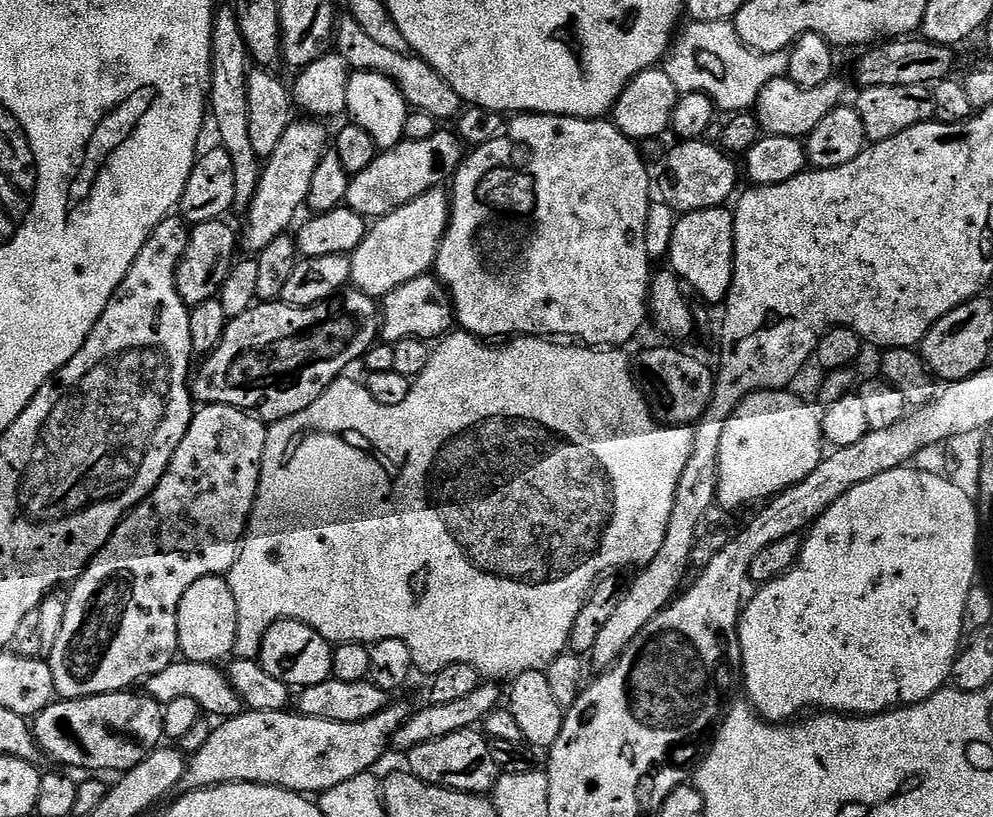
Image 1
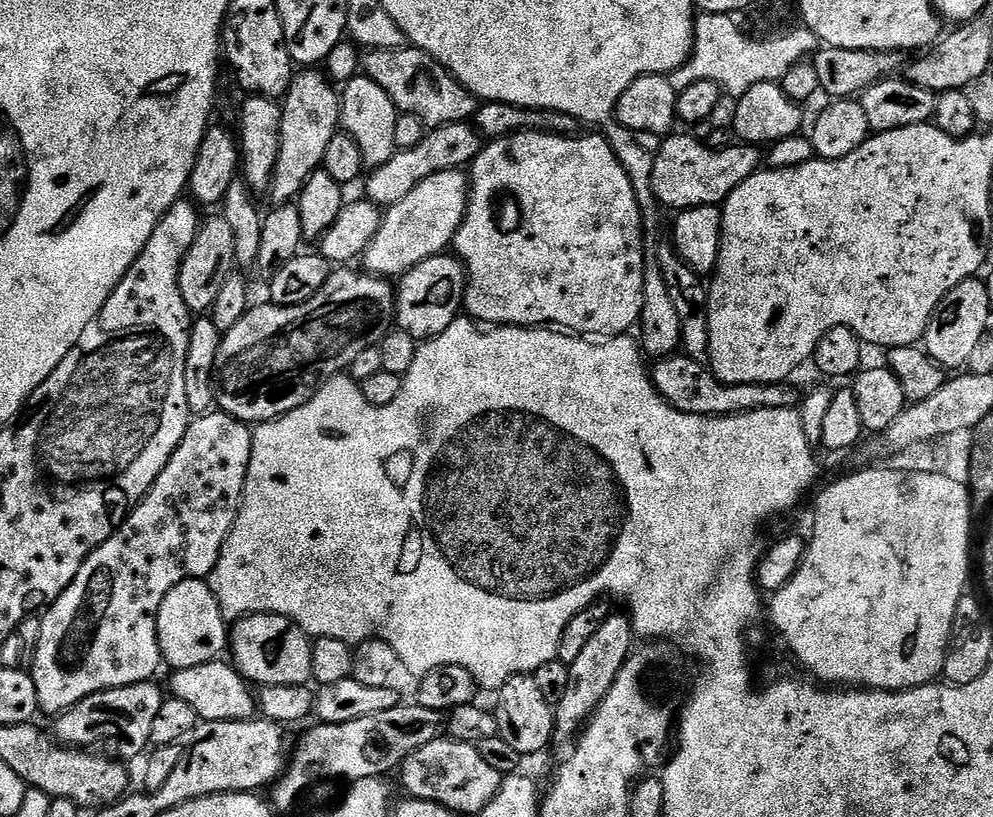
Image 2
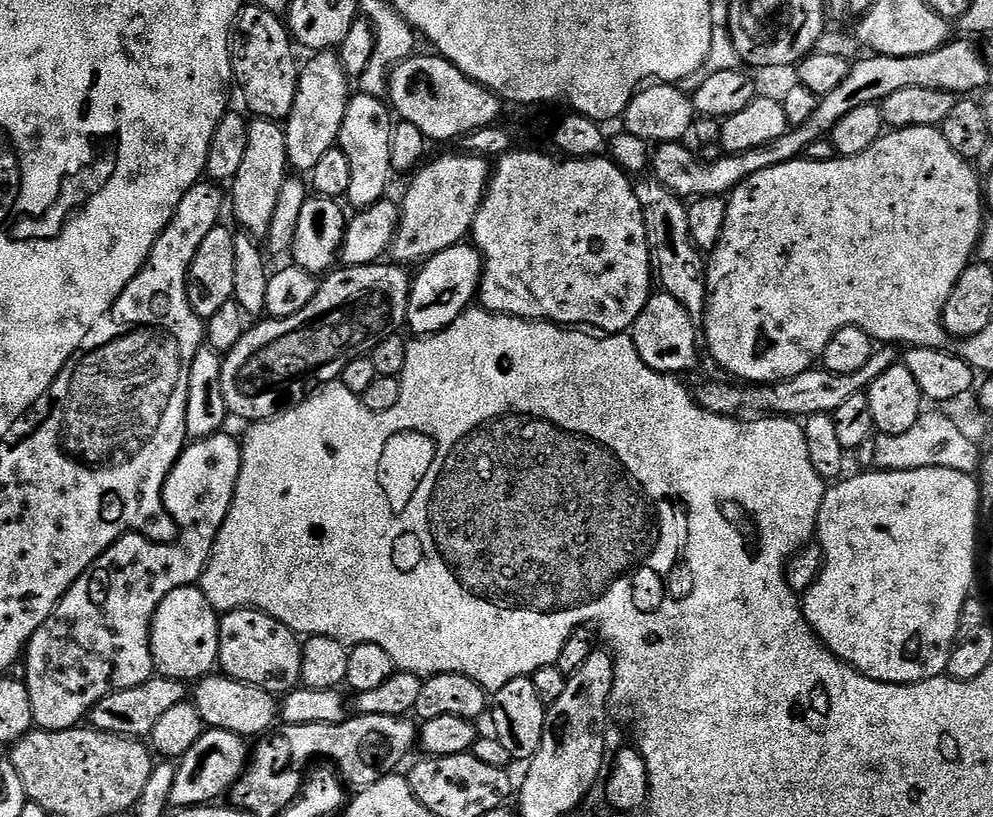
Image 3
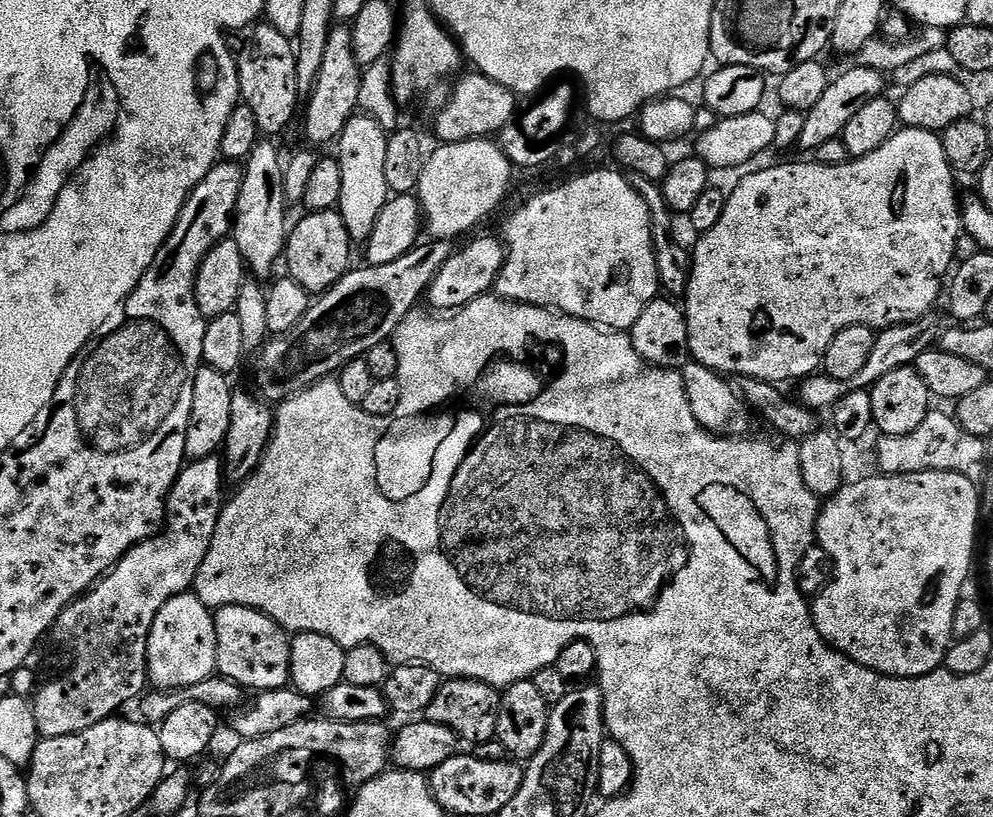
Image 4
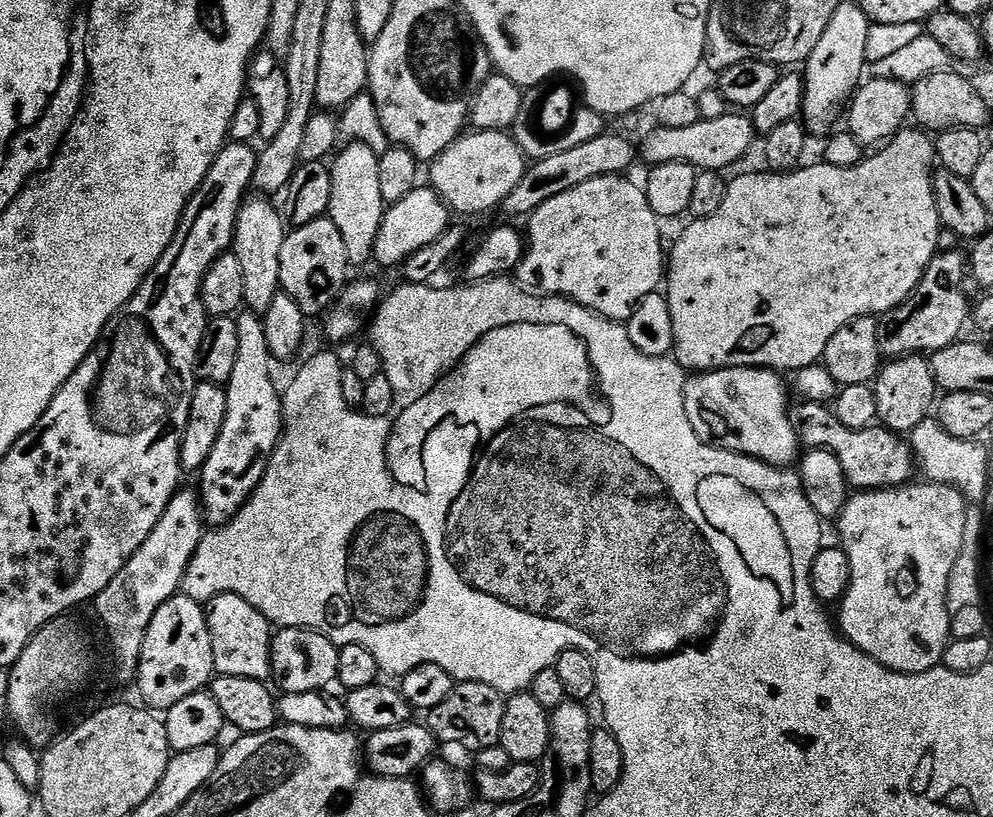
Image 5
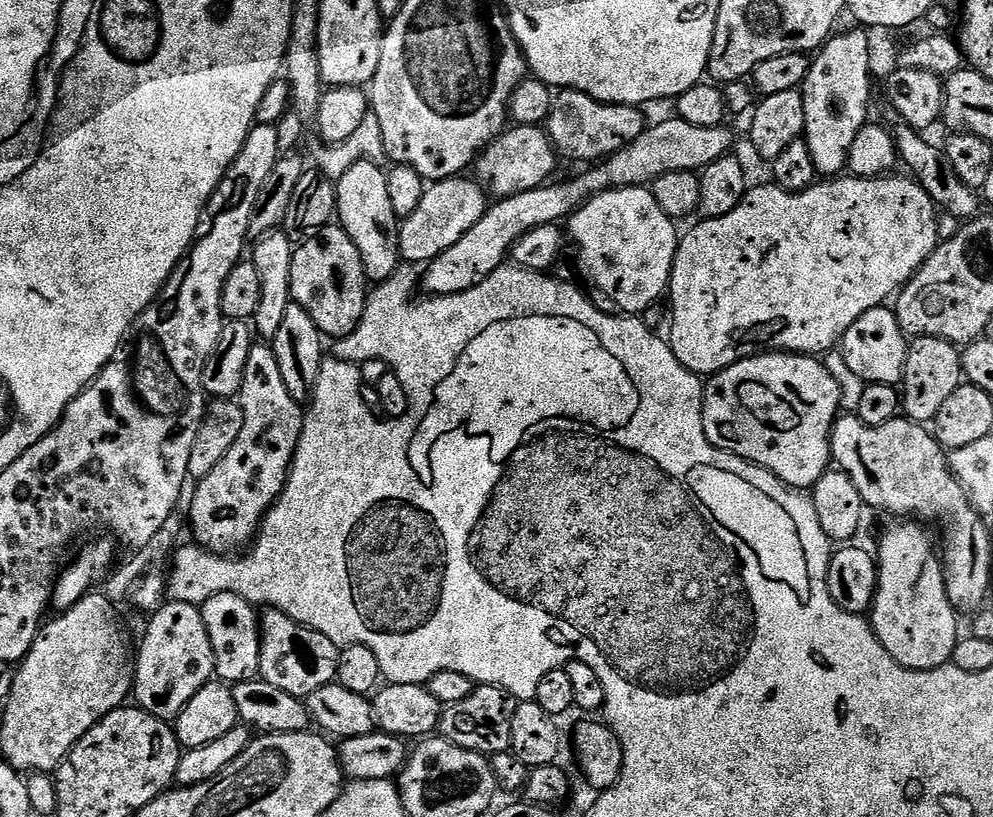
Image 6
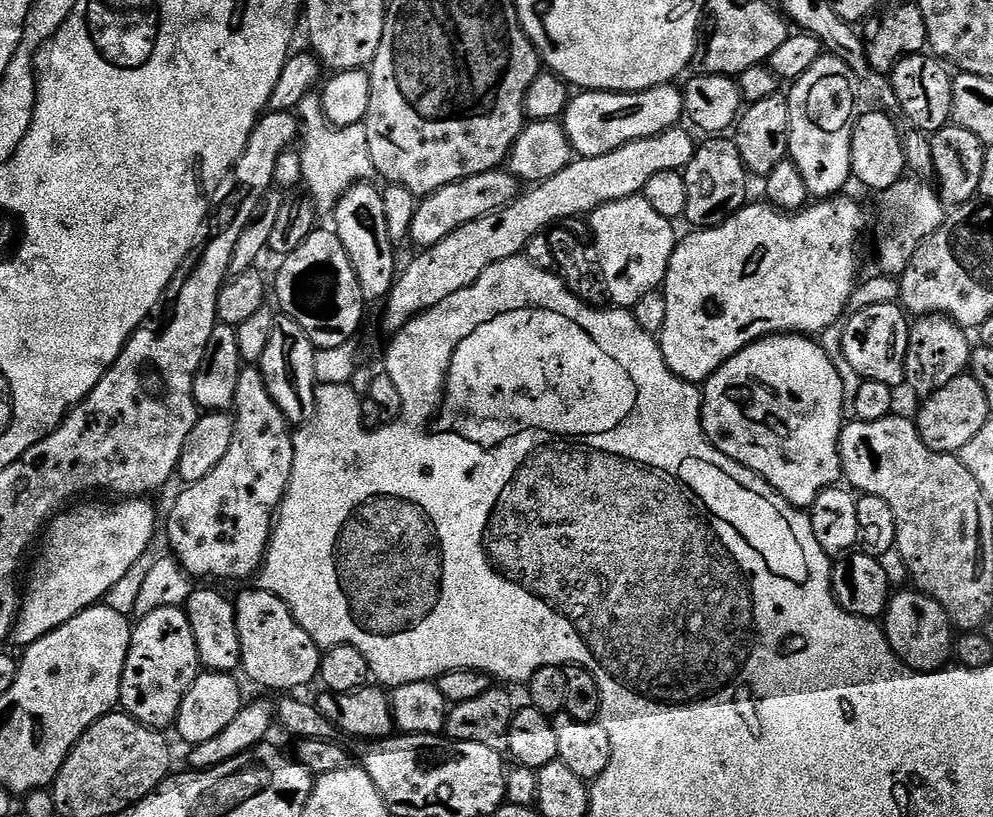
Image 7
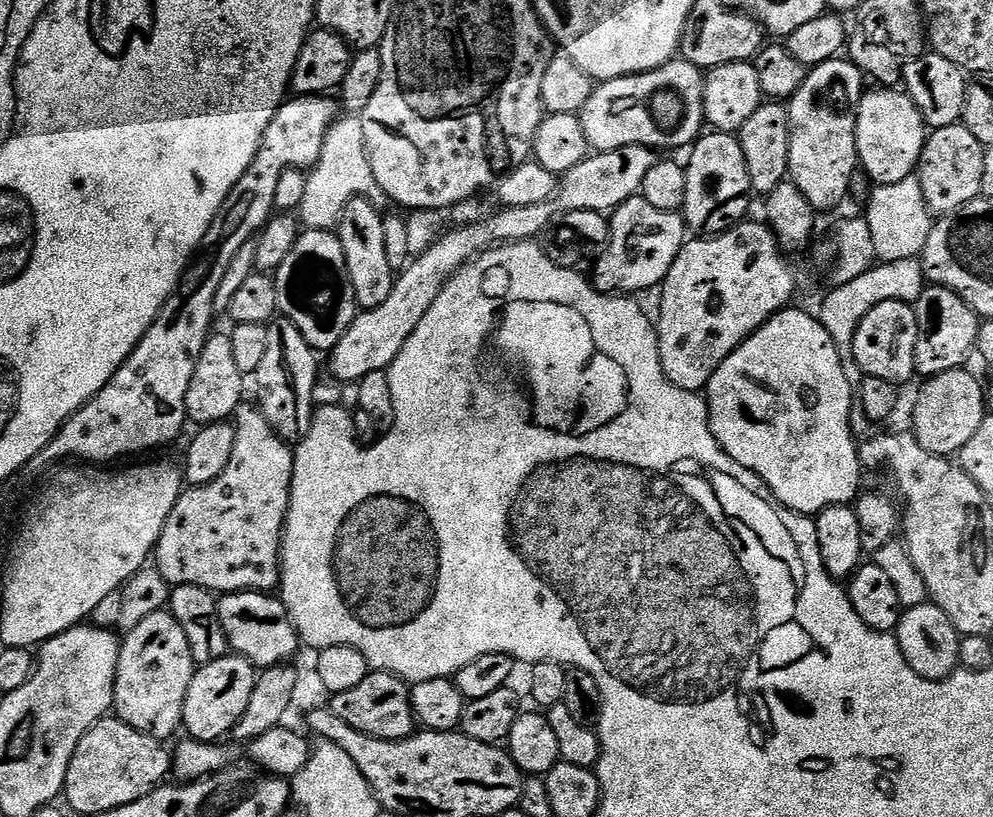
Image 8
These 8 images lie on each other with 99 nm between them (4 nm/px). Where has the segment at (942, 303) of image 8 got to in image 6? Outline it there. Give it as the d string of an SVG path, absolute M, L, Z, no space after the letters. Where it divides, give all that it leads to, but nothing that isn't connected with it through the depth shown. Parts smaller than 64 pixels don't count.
M922 336L913 339L908 346L908 357L904 363L904 374L900 377L900 407L907 419L927 425L935 421L938 410L942 410L946 398L962 383L962 356L957 345L948 340Z

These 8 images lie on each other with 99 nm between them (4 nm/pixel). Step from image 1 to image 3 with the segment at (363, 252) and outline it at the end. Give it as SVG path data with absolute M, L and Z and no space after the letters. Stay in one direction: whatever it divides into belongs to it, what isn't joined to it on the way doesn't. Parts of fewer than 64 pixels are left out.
M459 155L440 156L432 161L429 159L411 177L412 185L404 196L404 204L402 200L399 205L400 225L396 228L390 249L393 261L423 262L428 257L461 243L471 233L472 223L484 200L484 193L488 190L490 164L485 157L479 155Z

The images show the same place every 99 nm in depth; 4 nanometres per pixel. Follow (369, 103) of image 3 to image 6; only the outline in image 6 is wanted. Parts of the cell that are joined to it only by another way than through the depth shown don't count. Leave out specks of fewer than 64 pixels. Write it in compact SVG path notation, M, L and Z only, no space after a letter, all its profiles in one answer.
M360 160L342 178L335 181L336 216L339 227L352 239L362 258L364 275L369 281L384 280L397 271L398 249L394 243L394 233L398 228L398 218L390 206L390 193L386 190L386 172L379 163Z

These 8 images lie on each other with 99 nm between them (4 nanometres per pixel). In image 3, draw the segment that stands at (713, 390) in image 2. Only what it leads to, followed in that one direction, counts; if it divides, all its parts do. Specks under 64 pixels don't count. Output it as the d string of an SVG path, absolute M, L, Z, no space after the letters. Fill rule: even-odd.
M877 347L870 359L862 366L862 370L854 370L854 374L834 374L813 366L807 368L802 374L794 374L794 378L786 378L773 384L729 382L727 379L724 379L725 381L708 380L705 384L697 386L694 401L704 412L733 418L739 417L741 413L771 414L789 418L834 414L846 398L863 393L868 385L872 384L874 378L878 378L878 374L892 367L894 363L892 352L891 347ZM727 382L732 384L727 384Z

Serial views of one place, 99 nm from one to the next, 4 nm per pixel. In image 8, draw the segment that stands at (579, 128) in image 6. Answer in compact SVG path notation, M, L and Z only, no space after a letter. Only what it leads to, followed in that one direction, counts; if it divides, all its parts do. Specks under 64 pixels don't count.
M683 58L667 60L649 72L640 72L636 76L619 76L613 80L597 83L579 118L582 130L586 134L589 149L596 152L618 150L622 146L641 144L653 150L660 148L687 149L701 135L705 127L704 119L704 77L705 73Z

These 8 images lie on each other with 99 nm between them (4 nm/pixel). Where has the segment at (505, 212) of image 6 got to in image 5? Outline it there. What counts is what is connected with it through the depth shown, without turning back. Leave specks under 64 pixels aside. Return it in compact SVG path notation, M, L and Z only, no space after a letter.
M732 114L736 116L712 116L701 118L694 122L694 126L678 126L677 128L665 128L656 126L656 129L649 134L642 144L642 160L648 163L648 166L665 164L666 162L686 162L692 164L697 170L706 172L720 172L728 168L731 164L736 164L752 148L752 139L757 139L758 133L752 126L751 119L744 114Z

